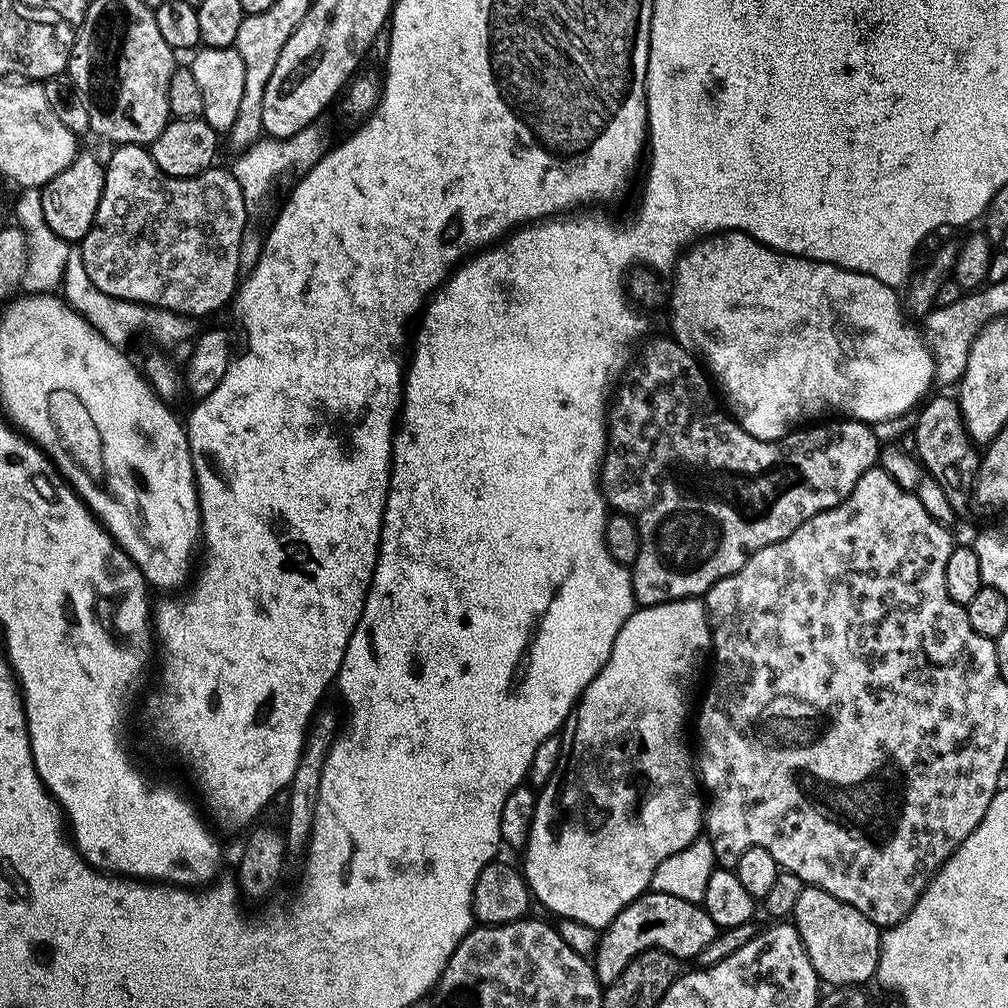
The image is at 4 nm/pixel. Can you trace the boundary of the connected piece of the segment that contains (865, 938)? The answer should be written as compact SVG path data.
M805 886L791 919L806 946L806 954L810 954L814 970L825 985L838 988L864 986L868 979L876 976L881 929L870 922L862 910L854 910L854 906L834 898L834 894L826 894L826 890Z

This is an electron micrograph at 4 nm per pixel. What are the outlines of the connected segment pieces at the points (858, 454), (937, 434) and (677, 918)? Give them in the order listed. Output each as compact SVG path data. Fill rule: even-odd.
M649 339L643 345L645 348L639 349L631 367L623 373L624 381L621 382L620 389L618 389L619 384L615 389L610 400L610 407L606 412L608 446L604 449L604 459L600 461L600 486L609 509L631 518L636 523L636 529L640 535L638 558L630 566L632 592L636 596L637 605L640 606L664 604L668 600L690 600L703 597L705 592L712 589L714 582L742 570L742 566L746 566L746 562L751 556L758 554L758 550L762 550L774 542L782 542L782 538L794 534L794 530L798 530L798 526L802 526L802 522L814 518L814 514L825 512L841 504L850 494L850 490L854 490L858 478L862 478L865 470L877 467L877 456L882 447L881 441L876 441L876 436L872 433L875 431L865 421L851 418L832 418L829 424L817 423L815 426L804 426L799 430L789 432L780 440L754 438L741 424L737 424L735 419L722 407L721 401L714 391L713 381L710 379L709 373L702 367L701 361L679 340L667 339L652 341Z
M934 396L919 409L920 417L914 425L915 455L926 469L927 475L933 476L941 484L953 510L960 514L963 513L964 507L969 507L970 485L973 483L976 469L980 466L980 456L977 445L973 444L968 431L964 429L959 403L953 397L951 400L948 396Z
M649 890L642 893L637 900L631 900L609 922L608 927L599 933L600 941L596 944L596 960L594 956L596 976L600 979L601 985L612 984L618 978L618 974L622 974L626 970L628 963L643 952L669 952L676 957L677 961L691 961L704 947L710 946L710 942L714 942L717 931L717 926L710 918L710 914L706 914L706 910L699 903L687 901L686 898L675 897L674 894Z

